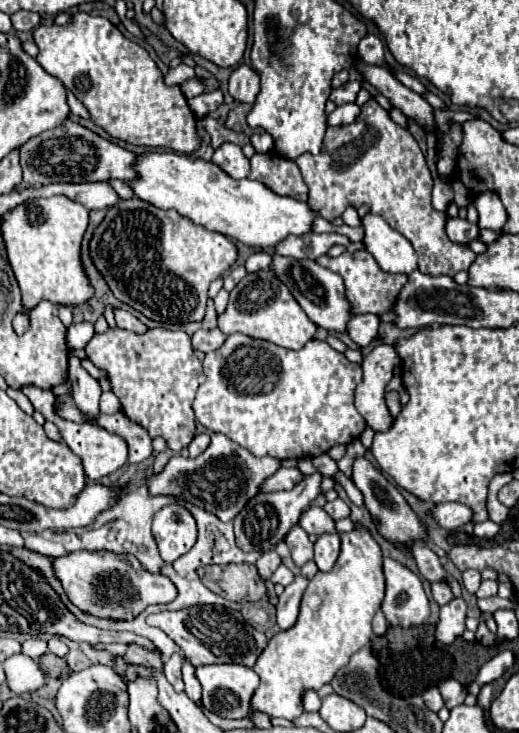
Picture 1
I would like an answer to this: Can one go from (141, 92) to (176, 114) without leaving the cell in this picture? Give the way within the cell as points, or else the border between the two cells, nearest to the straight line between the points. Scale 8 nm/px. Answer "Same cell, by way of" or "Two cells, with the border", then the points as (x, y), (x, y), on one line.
Same cell, by way of (153, 116)

